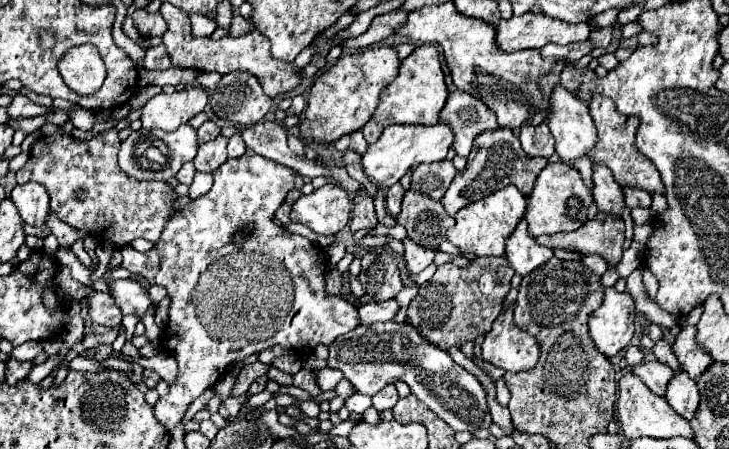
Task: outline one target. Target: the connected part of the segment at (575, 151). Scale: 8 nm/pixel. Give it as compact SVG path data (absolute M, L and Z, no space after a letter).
M556 85L552 91L552 107L546 119L546 125L550 127L554 139L556 139L556 153L560 155L562 163L574 167L576 159L588 155L592 147L596 147L596 127L592 123L592 117L588 115L588 105L580 99L576 99L572 93L568 93L562 85Z

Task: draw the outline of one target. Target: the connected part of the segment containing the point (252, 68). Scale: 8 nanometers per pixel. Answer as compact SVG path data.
M162 3L160 13L164 15L164 19L168 23L168 31L162 35L162 39L164 39L164 45L168 49L168 55L170 55L174 67L194 67L198 71L218 71L222 75L230 73L230 71L246 71L246 73L258 77L258 81L264 87L264 91L268 93L268 97L286 95L298 85L298 81L300 81L298 67L294 67L292 63L274 59L270 53L268 39L262 33L258 33L256 29L252 29L248 35L224 37L220 41L196 39L196 37L192 37L190 19L184 11L174 7L172 3Z

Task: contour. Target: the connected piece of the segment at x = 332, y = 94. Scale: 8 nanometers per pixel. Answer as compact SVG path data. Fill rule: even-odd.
M372 47L364 53L342 55L330 69L322 71L308 95L308 103L300 121L300 137L306 141L332 143L368 123L378 107L382 89L398 75L400 59L394 47Z

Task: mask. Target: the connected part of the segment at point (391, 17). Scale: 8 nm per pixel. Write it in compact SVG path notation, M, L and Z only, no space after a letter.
M398 7L390 13L382 13L382 15L376 15L372 19L372 25L368 27L368 31L360 37L354 37L354 39L348 39L348 43L344 45L346 49L358 49L358 47L366 47L366 45L372 45L372 43L378 43L382 39L388 39L396 33L396 27L402 27L404 25L404 19L408 17L408 13Z

